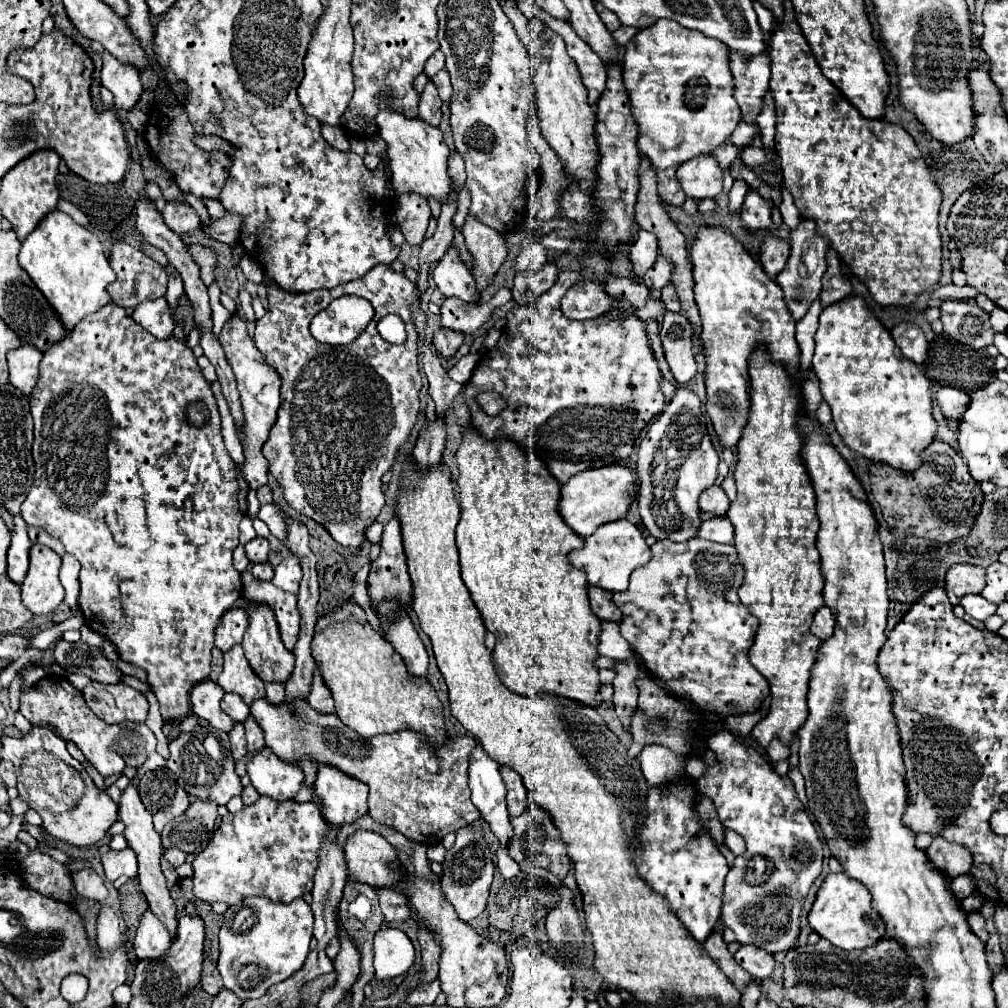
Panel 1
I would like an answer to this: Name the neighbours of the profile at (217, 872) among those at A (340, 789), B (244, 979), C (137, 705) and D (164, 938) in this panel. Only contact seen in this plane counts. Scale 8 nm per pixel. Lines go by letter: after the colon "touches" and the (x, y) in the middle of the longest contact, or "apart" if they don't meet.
A: touches (322, 815)
B: touches (266, 897)
C: apart
D: apart

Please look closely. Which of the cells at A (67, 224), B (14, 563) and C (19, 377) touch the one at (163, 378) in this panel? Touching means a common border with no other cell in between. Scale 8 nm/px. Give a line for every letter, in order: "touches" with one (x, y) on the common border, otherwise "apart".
A: touches (88, 315)
B: touches (23, 519)
C: touches (38, 373)

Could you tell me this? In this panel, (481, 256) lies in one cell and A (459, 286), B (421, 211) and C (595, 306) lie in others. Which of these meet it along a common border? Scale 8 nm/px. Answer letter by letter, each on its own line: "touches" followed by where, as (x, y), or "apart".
A: touches (474, 282)
B: apart
C: apart

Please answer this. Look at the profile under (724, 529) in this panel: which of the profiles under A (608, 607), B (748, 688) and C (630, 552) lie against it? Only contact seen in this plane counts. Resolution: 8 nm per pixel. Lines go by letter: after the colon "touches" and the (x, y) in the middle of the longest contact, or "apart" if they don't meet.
A: apart
B: touches (714, 541)
C: apart

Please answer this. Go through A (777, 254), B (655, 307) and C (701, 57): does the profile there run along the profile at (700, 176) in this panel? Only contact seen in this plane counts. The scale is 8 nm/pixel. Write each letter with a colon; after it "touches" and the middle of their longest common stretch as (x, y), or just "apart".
A: apart
B: apart
C: touches (694, 157)

